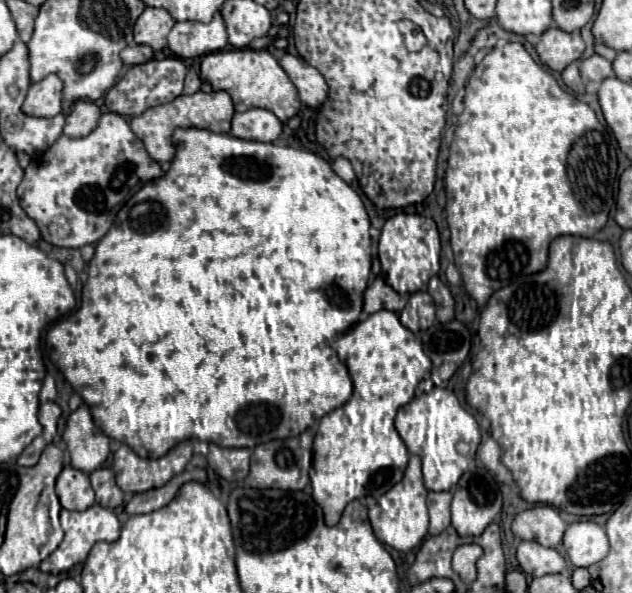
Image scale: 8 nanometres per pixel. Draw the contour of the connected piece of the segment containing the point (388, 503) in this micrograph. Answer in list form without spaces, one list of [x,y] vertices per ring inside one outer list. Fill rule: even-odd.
[[[411,456],[405,476],[401,482],[397,482],[397,486],[393,486],[389,492],[385,492],[379,498],[373,498],[373,496],[365,498],[367,508],[369,508],[369,520],[371,520],[375,536],[383,544],[387,544],[399,552],[407,552],[407,550],[419,546],[421,540],[425,538],[427,526],[429,526],[425,498],[427,498],[427,490],[423,486],[423,476],[421,476],[421,458]]]

